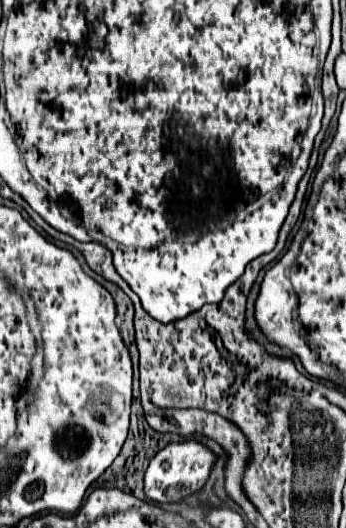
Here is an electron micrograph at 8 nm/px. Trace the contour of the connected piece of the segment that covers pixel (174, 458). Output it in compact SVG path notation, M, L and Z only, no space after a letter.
M186 440L186 442L172 442L166 448L162 448L152 460L146 470L144 478L144 492L154 502L180 502L182 498L200 492L212 472L212 466L218 458L210 448L206 448L198 440Z

